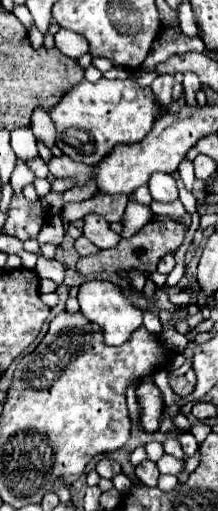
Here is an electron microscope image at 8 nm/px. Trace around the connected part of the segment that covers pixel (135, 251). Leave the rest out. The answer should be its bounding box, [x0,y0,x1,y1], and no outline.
[77,218,185,274]

